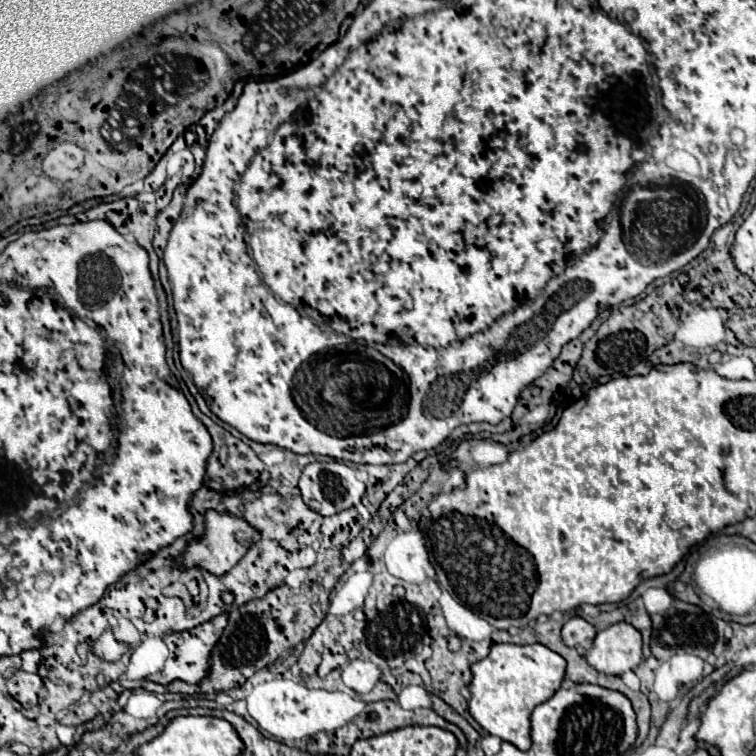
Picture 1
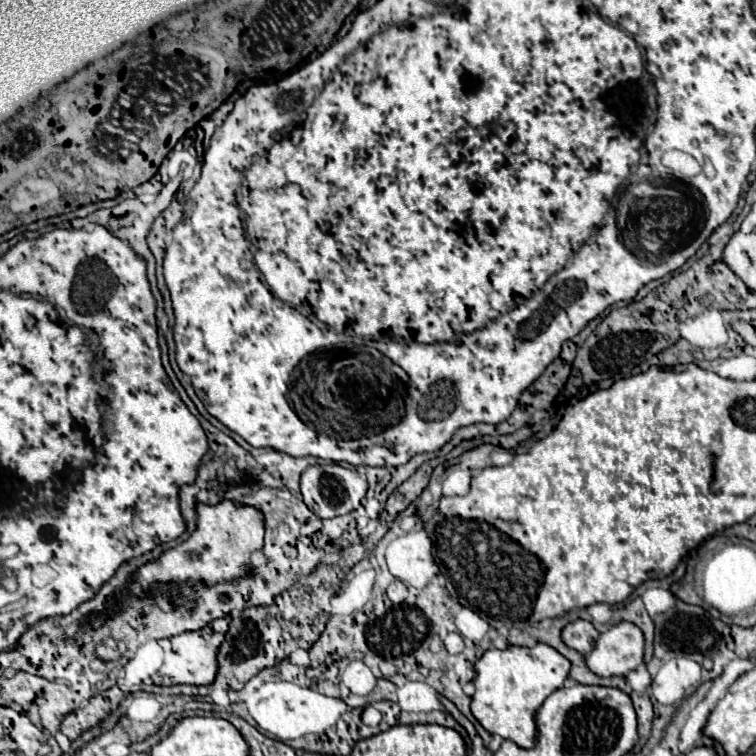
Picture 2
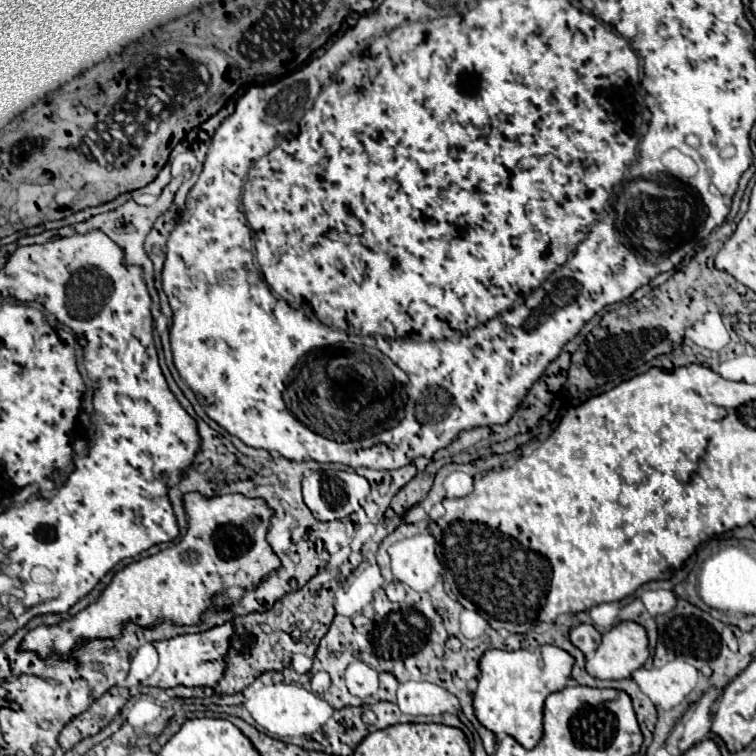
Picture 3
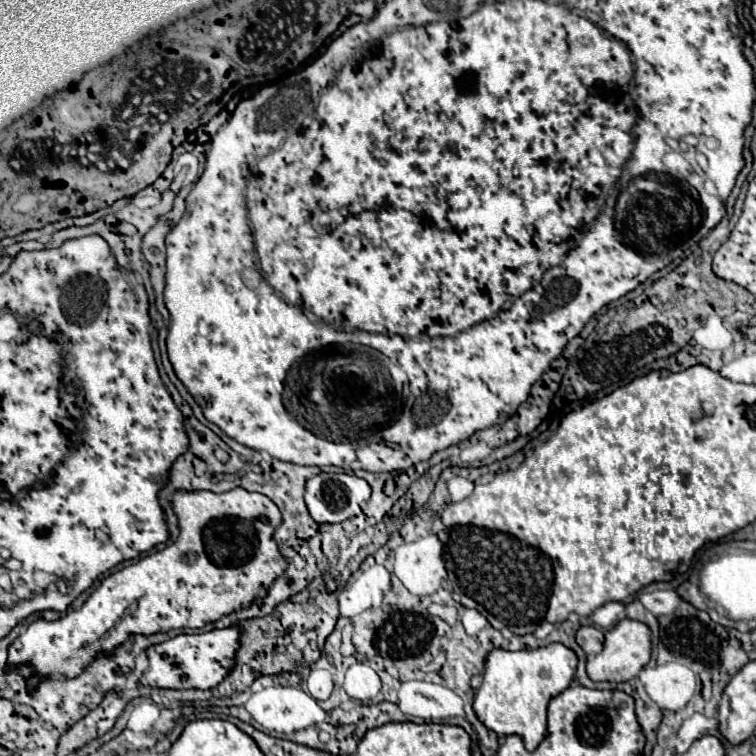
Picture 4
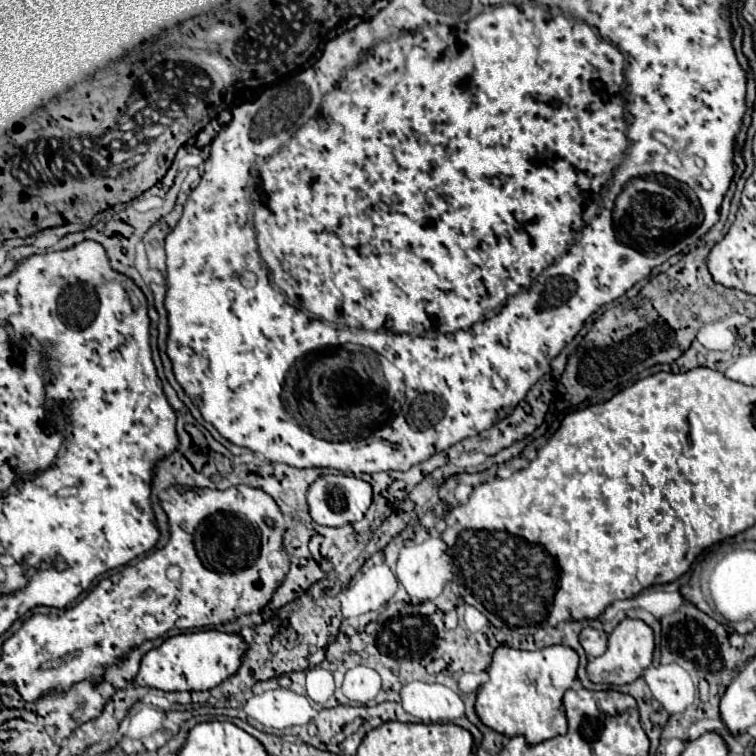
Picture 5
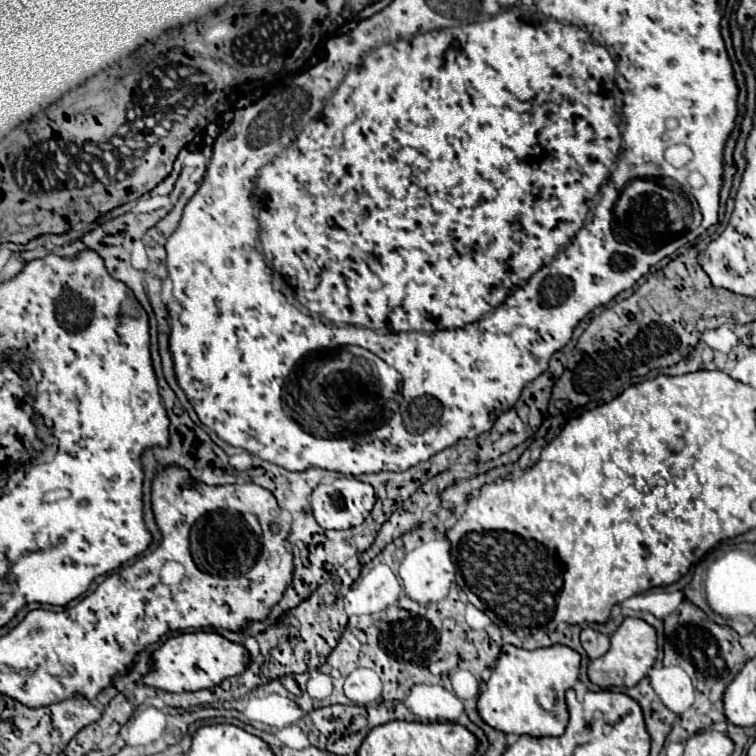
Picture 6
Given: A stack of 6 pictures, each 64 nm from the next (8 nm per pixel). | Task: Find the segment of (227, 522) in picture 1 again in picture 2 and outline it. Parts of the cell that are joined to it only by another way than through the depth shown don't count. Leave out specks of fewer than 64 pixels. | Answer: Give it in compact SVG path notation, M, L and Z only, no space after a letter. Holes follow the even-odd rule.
M220 502L216 506L198 504L198 528L190 534L190 538L178 548L172 548L164 552L158 560L144 564L134 576L132 586L128 592L144 594L152 584L158 580L162 582L206 582L216 584L224 580L232 580L242 576L250 570L250 554L254 550L260 550L264 544L264 524L260 512L248 506L236 506L234 502Z

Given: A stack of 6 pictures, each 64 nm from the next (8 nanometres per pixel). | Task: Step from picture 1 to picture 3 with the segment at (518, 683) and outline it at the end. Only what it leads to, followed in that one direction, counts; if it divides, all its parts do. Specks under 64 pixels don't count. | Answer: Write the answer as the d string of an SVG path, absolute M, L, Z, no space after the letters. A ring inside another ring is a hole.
M544 644L536 650L488 650L480 658L474 714L496 736L512 736L524 748L534 748L542 738L542 708L548 694L566 686L572 672L572 656L562 648Z

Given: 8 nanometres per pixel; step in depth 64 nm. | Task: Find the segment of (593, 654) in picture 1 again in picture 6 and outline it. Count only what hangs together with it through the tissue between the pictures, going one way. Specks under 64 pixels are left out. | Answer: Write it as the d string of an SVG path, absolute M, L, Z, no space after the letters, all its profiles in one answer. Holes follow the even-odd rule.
M624 618L624 622L618 626L618 630L610 636L610 650L600 658L590 660L588 678L594 684L598 684L600 688L634 686L652 668L652 664L656 660L656 654L658 654L656 630L650 624L646 624L644 620L640 620L640 618Z

